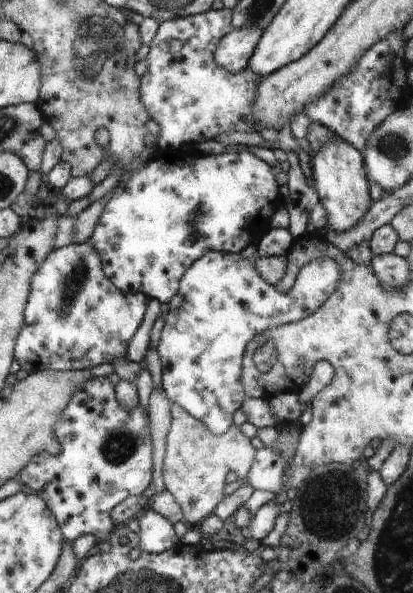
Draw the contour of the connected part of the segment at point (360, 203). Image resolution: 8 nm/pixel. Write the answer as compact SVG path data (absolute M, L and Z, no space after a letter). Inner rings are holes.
M338 138L336 142L322 146L320 152L311 153L311 169L315 190L328 214L329 233L342 233L360 223L373 201L368 196L368 182L359 150Z

